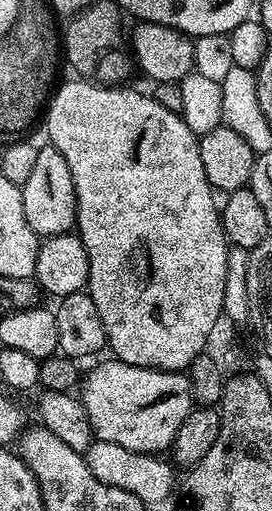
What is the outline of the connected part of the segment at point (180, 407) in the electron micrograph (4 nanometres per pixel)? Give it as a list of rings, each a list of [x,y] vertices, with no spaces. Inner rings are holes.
[[[113,357],[107,359],[107,363],[91,369],[80,387],[80,398],[95,436],[145,455],[169,452],[176,429],[184,425],[184,417],[196,406],[189,374],[128,365]]]

